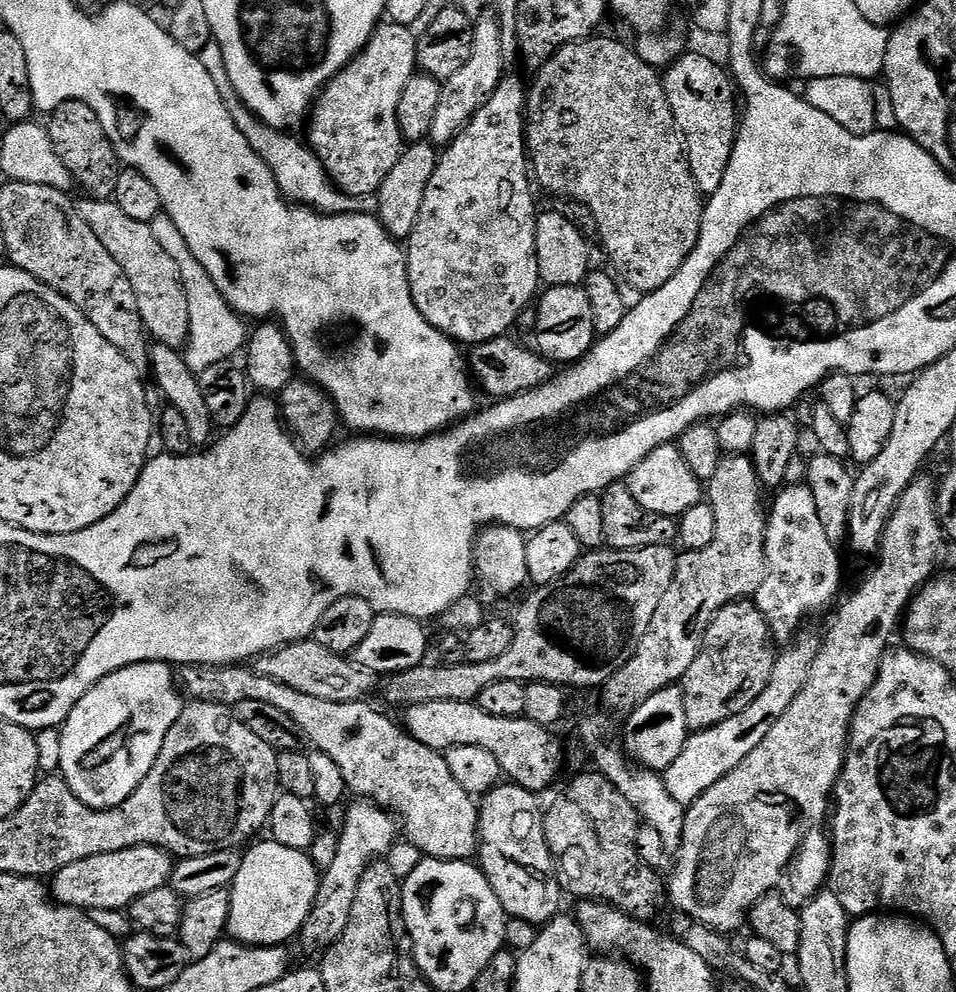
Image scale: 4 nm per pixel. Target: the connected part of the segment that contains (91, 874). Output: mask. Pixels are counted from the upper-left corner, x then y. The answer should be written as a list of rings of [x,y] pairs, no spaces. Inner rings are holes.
[[[149,844],[114,850],[110,854],[94,854],[94,858],[70,862],[70,866],[51,877],[50,896],[57,904],[79,908],[88,914],[94,910],[124,910],[142,898],[142,894],[169,887],[173,867],[172,853]]]

